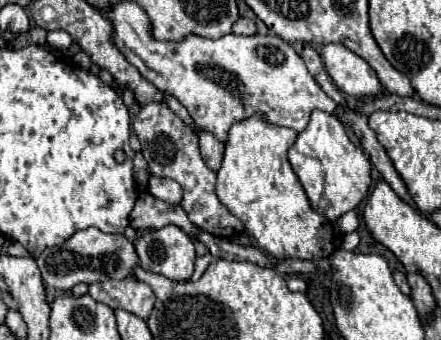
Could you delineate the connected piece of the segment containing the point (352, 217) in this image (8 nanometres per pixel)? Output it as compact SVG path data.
M347 212L339 220L335 220L335 228L339 230L339 234L349 234L349 232L357 230L357 226L359 226L359 220L357 220L355 212Z

